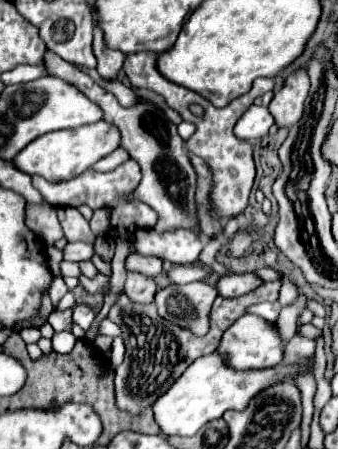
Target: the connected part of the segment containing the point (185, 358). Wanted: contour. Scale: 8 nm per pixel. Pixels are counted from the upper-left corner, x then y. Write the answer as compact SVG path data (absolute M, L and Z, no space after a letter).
M263 281L255 291L239 297L239 299L223 299L217 297L211 313L209 313L209 331L203 337L193 335L189 329L181 329L179 325L159 317L155 303L133 303L125 293L119 295L117 303L109 311L109 319L115 321L125 339L125 359L123 363L115 369L115 395L117 395L117 405L125 411L141 413L147 405L153 405L173 383L175 379L197 359L203 355L209 355L217 349L217 343L225 329L239 319L241 315L247 313L247 307L261 303L261 301L275 301L279 293L281 283L279 281Z

